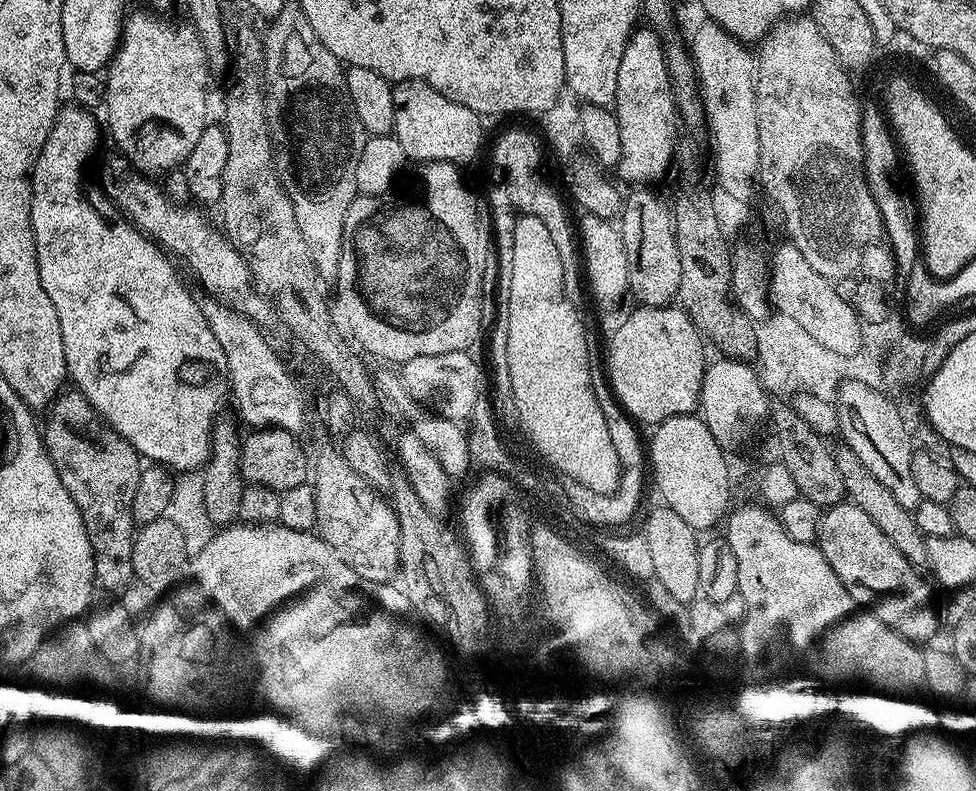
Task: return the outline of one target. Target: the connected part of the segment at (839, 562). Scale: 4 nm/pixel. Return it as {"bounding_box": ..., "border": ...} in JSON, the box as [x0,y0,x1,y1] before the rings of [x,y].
{"bounding_box":[816,502,936,642],"border":[[[841,502],[823,509],[816,544],[826,562],[834,566],[834,574],[842,578],[842,586],[861,609],[872,612],[907,640],[921,642],[936,632],[936,612],[932,609],[933,585],[920,577],[921,573],[905,558],[898,546],[874,526],[874,521],[858,506]]]}

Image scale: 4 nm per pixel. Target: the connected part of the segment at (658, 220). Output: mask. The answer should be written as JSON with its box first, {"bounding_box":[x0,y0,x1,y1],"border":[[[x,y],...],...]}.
{"bounding_box":[618,186,682,307],"border":[[[638,186],[635,188],[638,189],[625,195],[618,224],[620,234],[623,236],[626,260],[628,260],[629,293],[643,307],[665,307],[677,297],[682,272],[682,264],[680,264],[678,246],[675,240],[673,213],[667,203],[665,205],[656,193],[648,189],[651,187]]]}

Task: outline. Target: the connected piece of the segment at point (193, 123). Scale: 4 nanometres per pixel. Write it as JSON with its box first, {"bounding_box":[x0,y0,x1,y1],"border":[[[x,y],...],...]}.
{"bounding_box":[104,11,210,174],"border":[[[129,11],[125,15],[120,43],[116,45],[106,69],[104,104],[108,108],[108,128],[121,148],[119,151],[135,161],[141,169],[152,174],[165,174],[185,163],[198,138],[202,138],[202,130],[210,123],[208,96],[204,93],[208,88],[210,69],[206,50],[193,23],[175,24],[172,20],[163,20],[155,11],[147,11]]]}

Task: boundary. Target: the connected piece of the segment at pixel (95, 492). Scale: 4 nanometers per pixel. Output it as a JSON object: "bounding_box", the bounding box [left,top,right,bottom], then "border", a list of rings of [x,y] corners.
{"bounding_box":[42,390,142,594],"border":[[[79,390],[61,391],[47,409],[48,421],[43,421],[42,435],[49,458],[66,486],[66,494],[74,498],[74,506],[82,514],[86,534],[94,554],[94,574],[97,585],[108,594],[124,594],[134,584],[134,490],[142,457],[135,446],[115,432],[90,406]]]}

